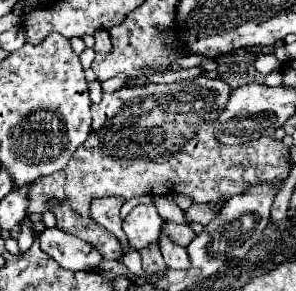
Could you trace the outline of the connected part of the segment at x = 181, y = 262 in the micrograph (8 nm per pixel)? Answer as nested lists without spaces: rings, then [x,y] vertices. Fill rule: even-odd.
[[[161,232],[161,238],[159,238],[159,248],[163,252],[163,258],[167,262],[169,268],[175,268],[175,270],[185,270],[185,266],[189,266],[189,256],[187,256],[187,248],[179,246],[177,242],[173,242],[167,234]]]

